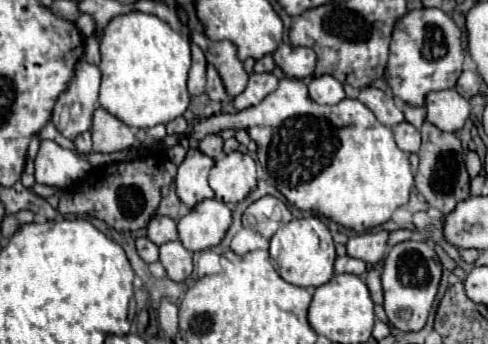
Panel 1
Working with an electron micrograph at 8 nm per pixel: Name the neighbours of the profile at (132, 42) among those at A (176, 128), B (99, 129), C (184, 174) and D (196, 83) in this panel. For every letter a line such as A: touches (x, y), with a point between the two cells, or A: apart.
A: touches (175, 118)
B: touches (117, 117)
C: apart
D: touches (189, 70)

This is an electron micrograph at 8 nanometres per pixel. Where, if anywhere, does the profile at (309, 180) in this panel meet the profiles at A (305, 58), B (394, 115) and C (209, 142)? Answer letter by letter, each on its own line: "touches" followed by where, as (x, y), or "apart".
A: touches (295, 78)
B: touches (373, 113)
C: touches (209, 134)

